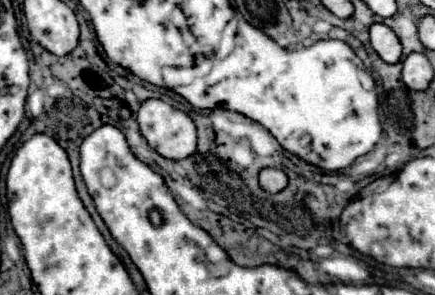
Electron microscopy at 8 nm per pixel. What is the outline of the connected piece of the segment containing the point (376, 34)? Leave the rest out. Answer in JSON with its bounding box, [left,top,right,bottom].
[370,23,402,63]

